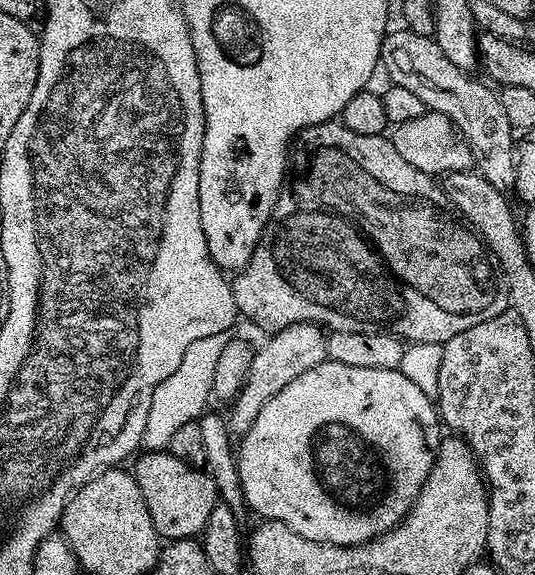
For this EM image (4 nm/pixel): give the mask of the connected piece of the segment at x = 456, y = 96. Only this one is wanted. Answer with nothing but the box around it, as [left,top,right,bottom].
[379,30,517,189]

